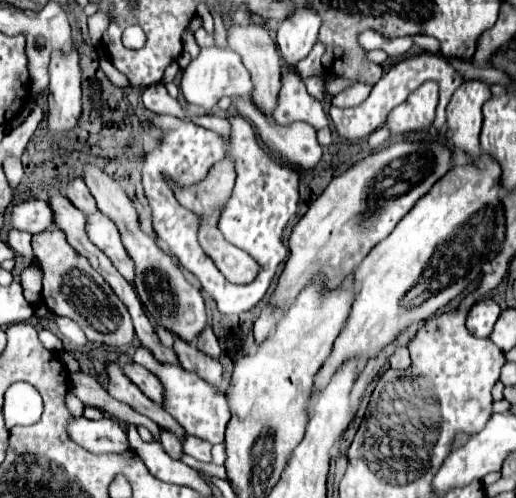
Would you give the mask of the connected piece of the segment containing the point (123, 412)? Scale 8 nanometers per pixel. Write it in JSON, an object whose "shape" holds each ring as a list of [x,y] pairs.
{"shape":[[[71,373],[71,391],[73,391],[73,395],[77,395],[81,399],[83,405],[93,405],[93,407],[101,409],[103,413],[117,417],[123,423],[129,423],[129,417],[135,417],[135,425],[143,425],[155,435],[155,439],[159,437],[159,433],[157,433],[159,429],[149,417],[145,417],[145,415],[133,411],[129,405],[113,399],[95,377],[91,377],[87,373]]]}

